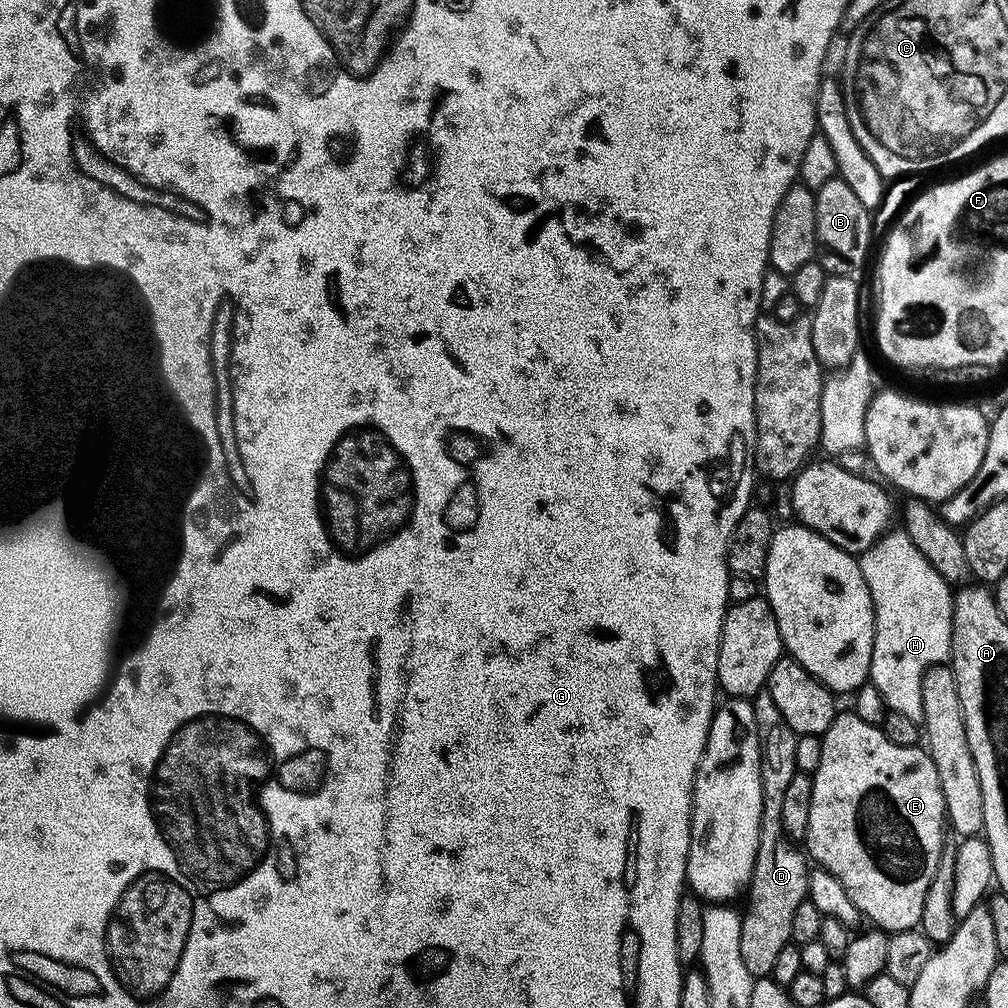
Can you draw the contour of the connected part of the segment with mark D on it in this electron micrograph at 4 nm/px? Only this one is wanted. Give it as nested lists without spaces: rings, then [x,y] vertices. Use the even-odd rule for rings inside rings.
[[[767,690],[756,693],[752,700],[754,718],[760,723],[760,777],[762,778],[762,818],[758,834],[758,854],[754,858],[752,881],[746,889],[748,909],[743,909],[742,963],[753,978],[771,977],[774,961],[782,946],[790,943],[790,925],[798,906],[808,899],[809,861],[805,853],[783,832],[781,807],[785,791],[796,774],[794,742],[797,734],[786,726],[774,698]]]

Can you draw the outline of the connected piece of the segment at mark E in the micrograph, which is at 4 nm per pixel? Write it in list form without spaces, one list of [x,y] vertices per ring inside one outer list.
[[[852,710],[841,711],[837,714],[834,722],[830,722],[830,730],[824,732],[820,741],[822,742],[822,762],[818,762],[818,770],[811,773],[813,793],[810,799],[810,818],[802,841],[807,855],[813,861],[816,859],[815,863],[819,867],[834,874],[834,878],[838,878],[838,882],[842,882],[842,890],[846,890],[846,894],[850,894],[850,902],[854,902],[854,906],[865,921],[868,920],[875,927],[883,928],[889,934],[901,932],[907,928],[916,928],[922,918],[922,902],[926,902],[926,890],[930,890],[930,882],[934,879],[934,870],[938,870],[938,858],[942,858],[942,846],[946,835],[942,786],[938,782],[938,770],[934,766],[931,756],[920,746],[915,748],[894,746],[894,742],[890,742],[890,738],[886,738],[883,727],[862,722],[862,718],[858,718],[855,711]]]

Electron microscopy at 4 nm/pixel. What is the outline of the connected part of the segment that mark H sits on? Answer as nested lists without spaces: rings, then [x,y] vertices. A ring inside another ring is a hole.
[[[889,530],[874,542],[865,552],[859,553],[862,578],[866,578],[866,586],[870,590],[872,609],[876,612],[876,629],[874,630],[874,646],[872,647],[872,661],[868,675],[870,682],[878,686],[878,694],[886,702],[889,712],[906,714],[906,718],[923,721],[922,710],[922,678],[926,670],[935,664],[945,663],[952,654],[952,598],[953,589],[922,558],[918,546],[910,542],[910,538],[903,530]]]

